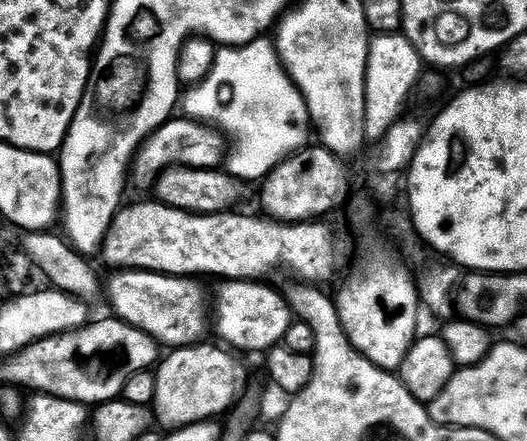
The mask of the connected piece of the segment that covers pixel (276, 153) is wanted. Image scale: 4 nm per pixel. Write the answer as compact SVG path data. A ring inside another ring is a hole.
M262 37L260 39L254 39L251 43L246 43L243 47L231 47L226 46L224 49L218 50L217 60L215 65L211 69L211 73L202 83L197 84L196 87L192 88L188 92L189 96L184 96L183 99L183 111L184 114L190 119L196 119L198 121L208 121L210 124L218 125L222 123L229 131L234 131L235 134L241 138L241 144L237 148L232 148L231 154L227 159L227 171L228 174L236 177L238 180L246 181L245 179L257 179L256 181L264 180L266 175L274 171L278 165L284 162L285 159L289 158L290 155L294 155L296 151L302 150L310 142L309 131L311 135L311 112L308 105L305 104L305 98L301 95L300 88L293 81L293 76L285 70L285 65L281 60L281 56L276 46L272 42L268 43L268 38Z

